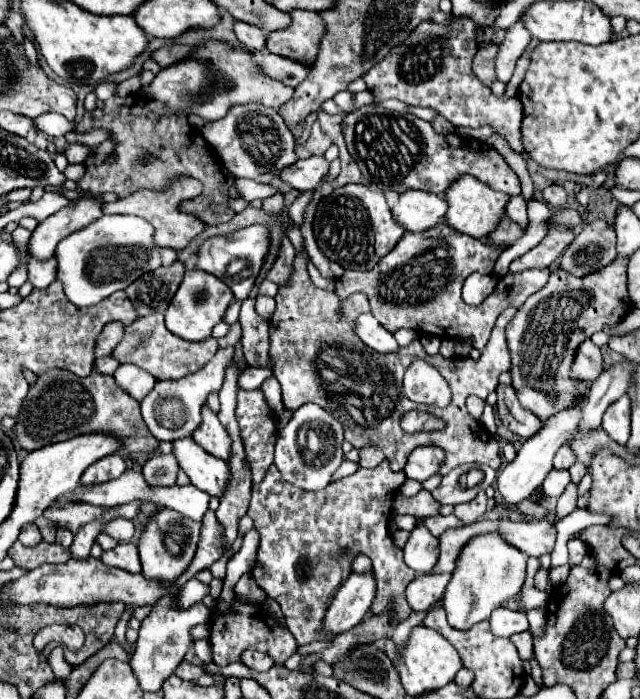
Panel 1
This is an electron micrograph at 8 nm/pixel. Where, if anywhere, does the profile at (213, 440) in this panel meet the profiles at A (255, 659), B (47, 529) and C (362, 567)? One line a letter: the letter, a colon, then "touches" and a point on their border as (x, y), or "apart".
A: apart
B: apart
C: apart

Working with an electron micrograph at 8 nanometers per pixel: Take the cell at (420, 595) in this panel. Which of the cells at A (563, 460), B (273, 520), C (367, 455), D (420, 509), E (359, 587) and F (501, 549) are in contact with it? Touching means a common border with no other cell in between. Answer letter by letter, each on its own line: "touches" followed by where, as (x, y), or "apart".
A: apart
B: touches (405, 594)
C: apart
D: apart
E: apart
F: touches (445, 587)

